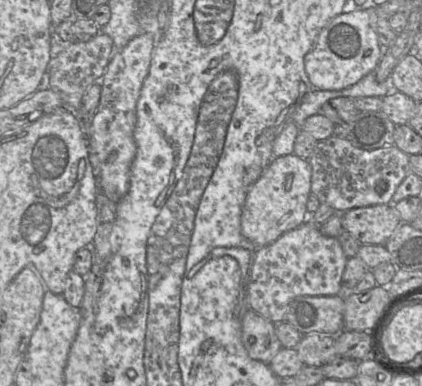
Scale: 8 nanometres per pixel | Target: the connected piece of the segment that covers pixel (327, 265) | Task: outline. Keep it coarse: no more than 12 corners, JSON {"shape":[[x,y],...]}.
{"shape":[[306,221],[258,248],[249,310],[285,320],[298,296],[342,293],[348,257]]}

